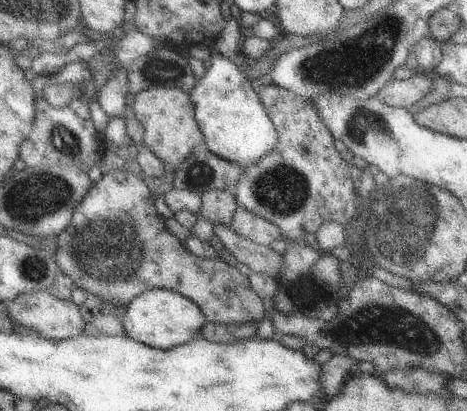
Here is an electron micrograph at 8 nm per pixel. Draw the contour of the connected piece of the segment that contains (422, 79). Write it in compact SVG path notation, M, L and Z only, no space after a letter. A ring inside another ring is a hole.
M422 73L409 78L386 82L377 93L384 103L409 108L430 93L434 76Z

